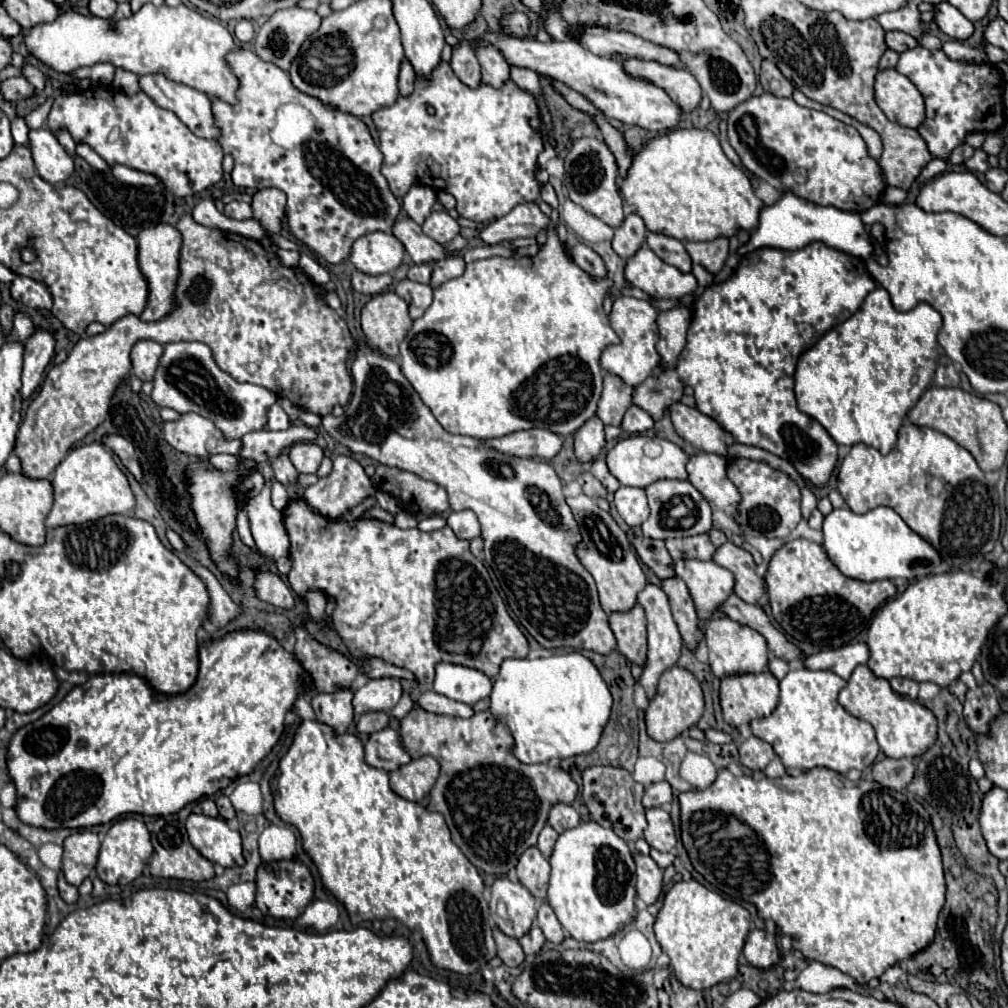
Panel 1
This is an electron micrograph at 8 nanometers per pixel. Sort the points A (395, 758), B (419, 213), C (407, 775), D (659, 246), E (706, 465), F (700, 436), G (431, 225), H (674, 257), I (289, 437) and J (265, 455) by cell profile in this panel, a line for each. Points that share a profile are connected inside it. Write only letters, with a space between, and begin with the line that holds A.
A
B
C
D H
E
F
G
I J

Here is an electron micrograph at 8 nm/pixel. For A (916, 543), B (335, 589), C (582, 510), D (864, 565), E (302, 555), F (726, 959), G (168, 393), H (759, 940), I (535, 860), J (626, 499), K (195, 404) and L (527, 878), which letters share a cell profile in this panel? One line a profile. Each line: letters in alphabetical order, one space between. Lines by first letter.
A D
B E
C
F
G K
H
I L
J

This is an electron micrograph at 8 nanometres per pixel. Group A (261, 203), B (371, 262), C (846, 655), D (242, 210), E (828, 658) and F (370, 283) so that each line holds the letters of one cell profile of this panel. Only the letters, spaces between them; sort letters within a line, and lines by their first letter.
A
B
C E
D
F

